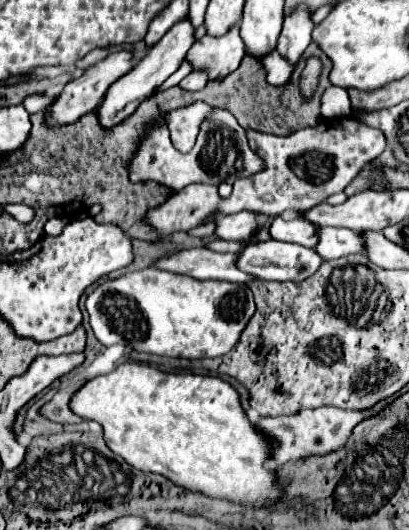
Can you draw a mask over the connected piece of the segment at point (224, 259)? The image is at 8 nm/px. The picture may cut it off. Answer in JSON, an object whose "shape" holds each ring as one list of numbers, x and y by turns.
{"shape":[[207,247,201,249,187,249,181,253,175,253,173,257,163,257,157,261,157,269,189,275,195,279,221,279,231,283,249,283,255,277,241,271,237,267,241,251,237,253,217,253]]}

